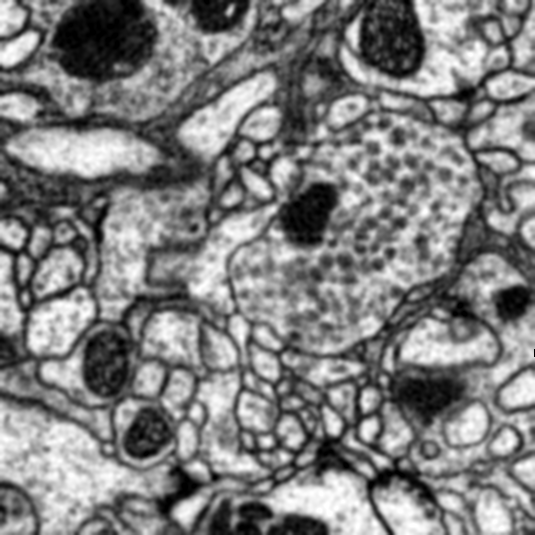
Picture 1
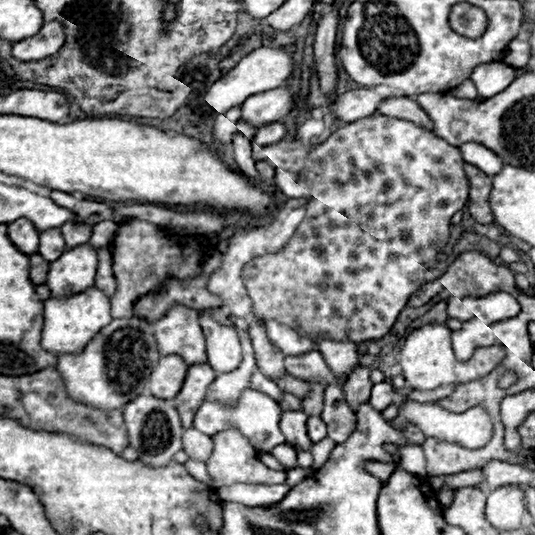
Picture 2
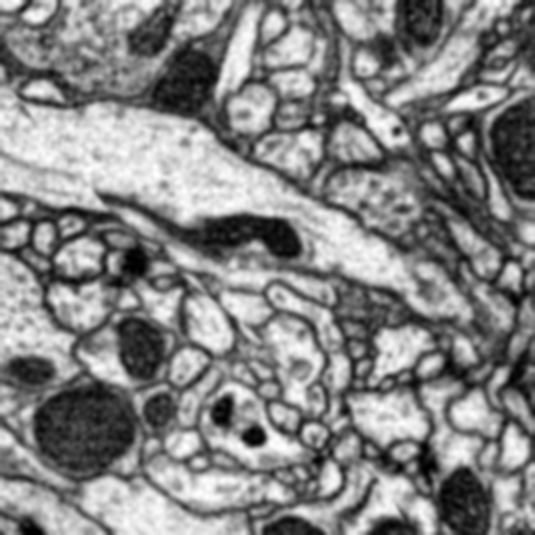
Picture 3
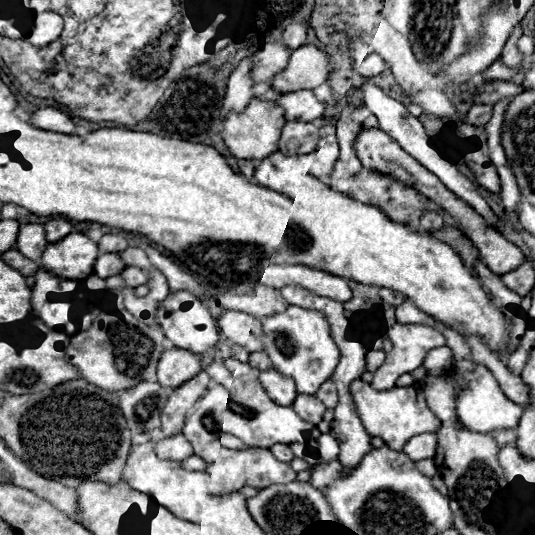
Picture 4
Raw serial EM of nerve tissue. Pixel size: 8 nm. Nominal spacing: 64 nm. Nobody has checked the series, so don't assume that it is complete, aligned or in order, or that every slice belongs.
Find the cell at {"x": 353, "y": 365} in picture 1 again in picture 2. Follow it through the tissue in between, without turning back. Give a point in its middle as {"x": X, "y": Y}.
{"x": 311, "y": 367}

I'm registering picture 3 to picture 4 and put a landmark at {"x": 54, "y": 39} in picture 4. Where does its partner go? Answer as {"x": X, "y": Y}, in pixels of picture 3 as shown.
{"x": 50, "y": 13}

